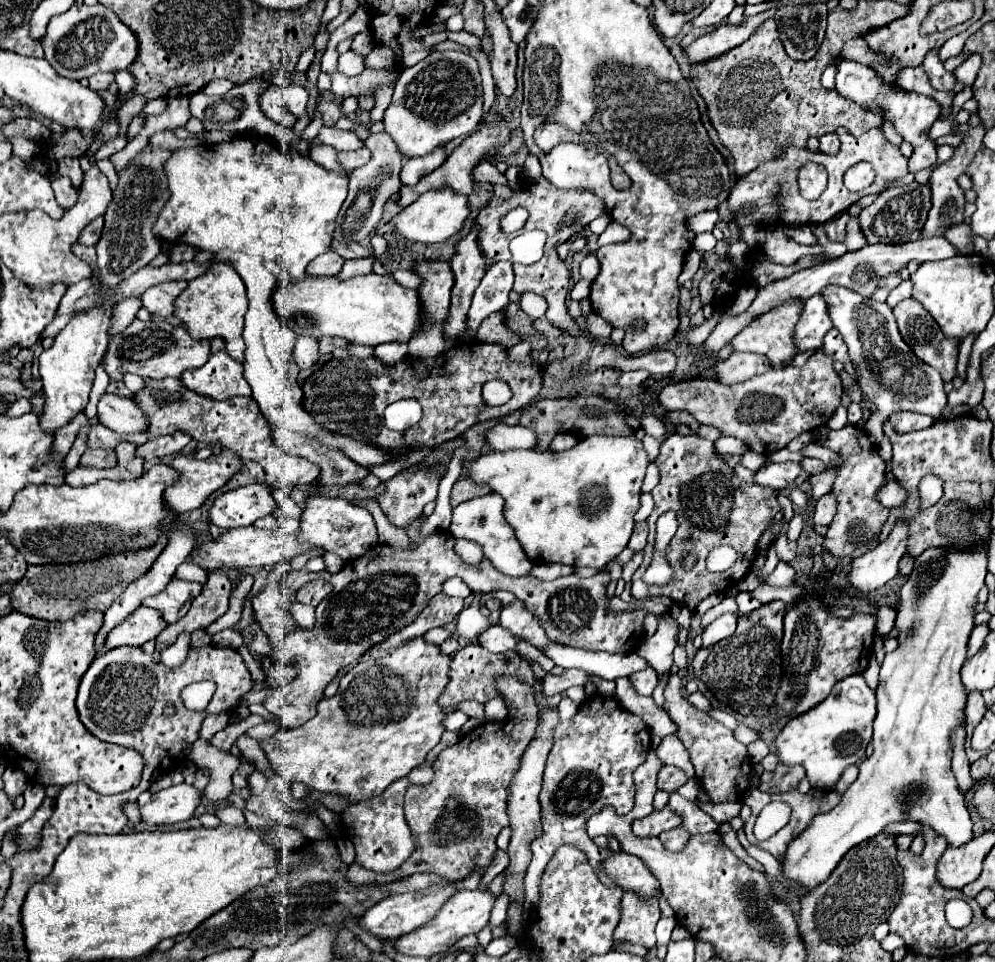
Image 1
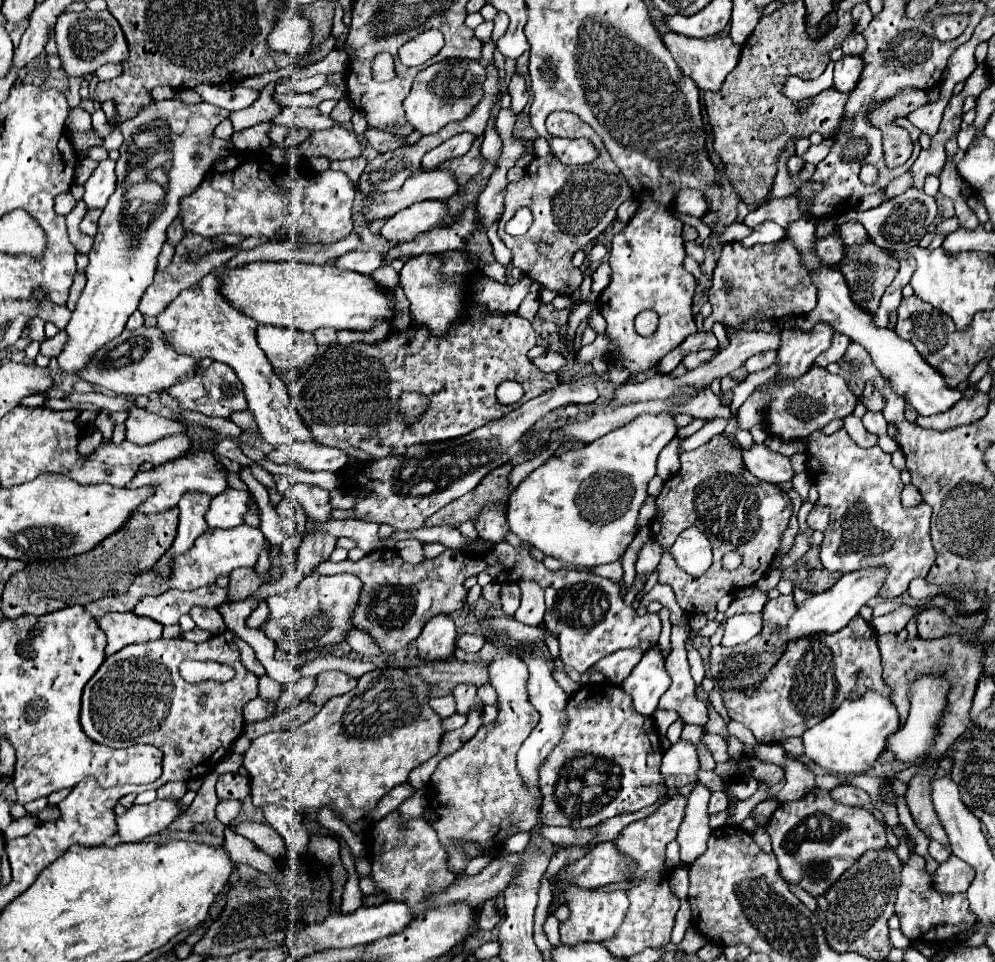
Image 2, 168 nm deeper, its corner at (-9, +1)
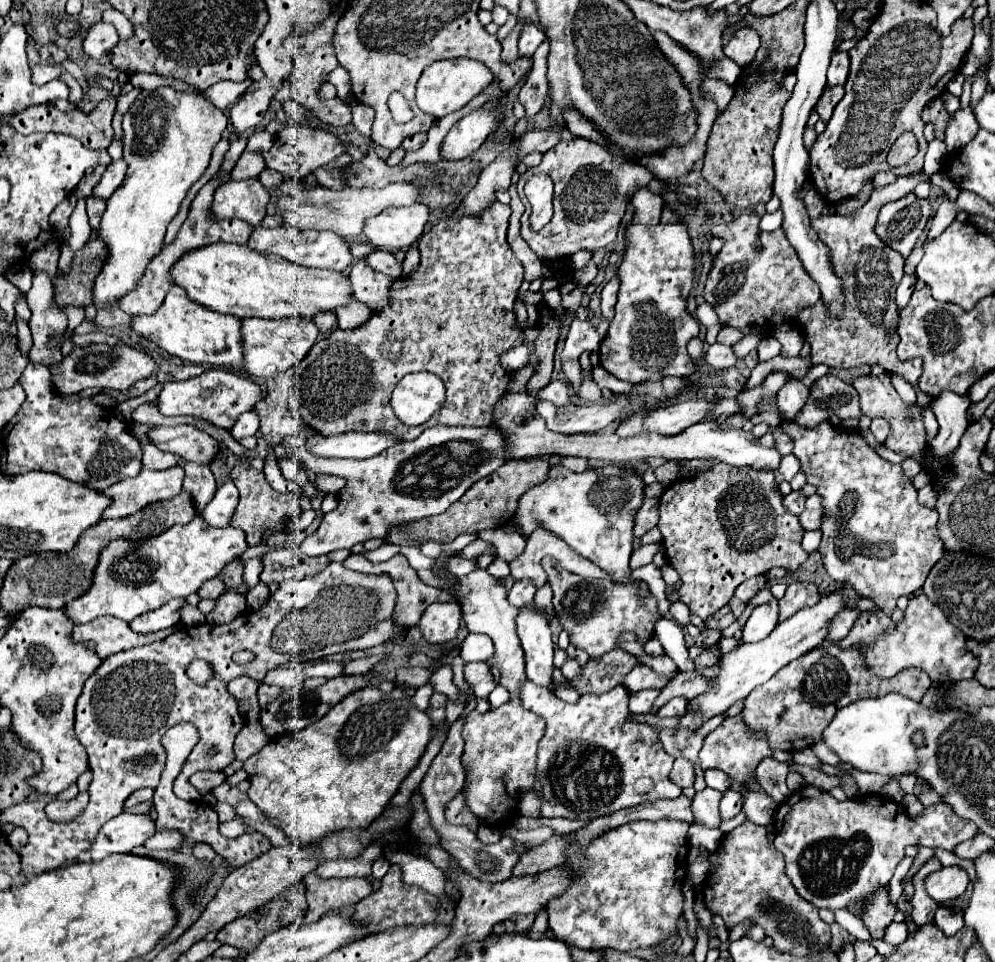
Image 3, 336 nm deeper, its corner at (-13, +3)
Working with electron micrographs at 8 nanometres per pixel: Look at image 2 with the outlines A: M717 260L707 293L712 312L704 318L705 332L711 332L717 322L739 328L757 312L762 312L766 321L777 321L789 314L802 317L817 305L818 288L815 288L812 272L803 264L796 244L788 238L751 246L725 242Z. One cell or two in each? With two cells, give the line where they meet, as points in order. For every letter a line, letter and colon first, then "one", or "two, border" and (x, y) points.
A: one

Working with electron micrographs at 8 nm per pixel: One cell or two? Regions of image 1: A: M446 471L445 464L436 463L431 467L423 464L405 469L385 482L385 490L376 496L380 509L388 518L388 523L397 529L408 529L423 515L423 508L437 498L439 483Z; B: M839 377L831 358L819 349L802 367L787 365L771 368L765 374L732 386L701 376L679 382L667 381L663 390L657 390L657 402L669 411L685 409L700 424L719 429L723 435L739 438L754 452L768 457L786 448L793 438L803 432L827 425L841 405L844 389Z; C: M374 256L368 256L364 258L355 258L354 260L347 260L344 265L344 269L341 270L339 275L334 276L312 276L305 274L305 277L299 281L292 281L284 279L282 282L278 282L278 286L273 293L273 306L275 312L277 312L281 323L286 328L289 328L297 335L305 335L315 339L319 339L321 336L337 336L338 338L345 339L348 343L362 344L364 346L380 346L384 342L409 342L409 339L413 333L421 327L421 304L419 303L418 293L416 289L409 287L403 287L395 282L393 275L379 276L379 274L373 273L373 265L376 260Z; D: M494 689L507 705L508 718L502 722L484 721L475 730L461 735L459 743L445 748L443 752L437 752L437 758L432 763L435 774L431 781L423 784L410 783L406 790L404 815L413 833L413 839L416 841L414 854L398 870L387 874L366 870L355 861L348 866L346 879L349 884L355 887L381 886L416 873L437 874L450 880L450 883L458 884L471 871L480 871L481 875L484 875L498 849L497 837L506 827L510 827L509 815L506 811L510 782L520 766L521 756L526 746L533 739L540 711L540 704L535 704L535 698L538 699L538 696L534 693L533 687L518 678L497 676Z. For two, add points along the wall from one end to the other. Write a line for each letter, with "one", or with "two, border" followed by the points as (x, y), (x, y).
A: one
B: one
C: two, border (372, 271), (353, 277), (337, 277)
D: one

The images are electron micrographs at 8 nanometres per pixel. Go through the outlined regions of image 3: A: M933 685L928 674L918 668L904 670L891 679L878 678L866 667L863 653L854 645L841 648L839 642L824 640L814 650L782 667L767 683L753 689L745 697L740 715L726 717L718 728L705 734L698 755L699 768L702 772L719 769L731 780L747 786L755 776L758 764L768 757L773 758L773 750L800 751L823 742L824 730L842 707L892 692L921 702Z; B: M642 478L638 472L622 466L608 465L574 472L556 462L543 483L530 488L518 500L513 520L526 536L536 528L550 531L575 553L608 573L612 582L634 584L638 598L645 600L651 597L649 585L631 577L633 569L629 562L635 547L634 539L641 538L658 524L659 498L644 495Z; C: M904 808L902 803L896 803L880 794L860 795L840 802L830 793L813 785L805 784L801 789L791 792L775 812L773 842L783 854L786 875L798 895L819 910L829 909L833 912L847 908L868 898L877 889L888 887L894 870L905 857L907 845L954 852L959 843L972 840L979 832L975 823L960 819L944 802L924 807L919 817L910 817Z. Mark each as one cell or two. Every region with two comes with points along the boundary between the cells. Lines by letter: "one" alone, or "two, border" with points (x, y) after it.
A: two, border (741, 714), (742, 720), (748, 726), (761, 729), (766, 734), (769, 745), (773, 749)
B: two, border (645, 496), (635, 512), (632, 528), (634, 538)
C: one

